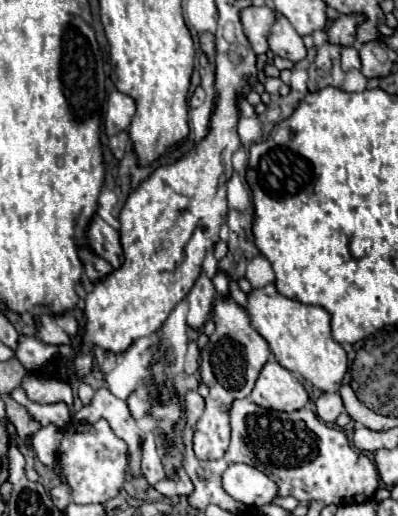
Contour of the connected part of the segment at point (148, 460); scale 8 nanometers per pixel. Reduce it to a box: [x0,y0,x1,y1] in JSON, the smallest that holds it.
[143,433,169,485]

